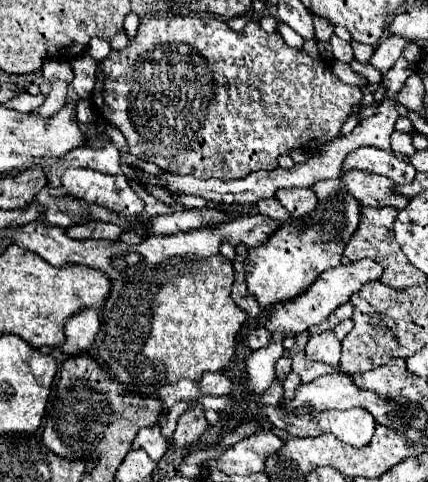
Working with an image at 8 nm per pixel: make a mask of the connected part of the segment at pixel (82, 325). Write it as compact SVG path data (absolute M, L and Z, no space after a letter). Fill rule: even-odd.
M82 310L66 322L66 342L62 344L62 352L66 356L84 354L92 344L100 330L100 318L96 310Z

